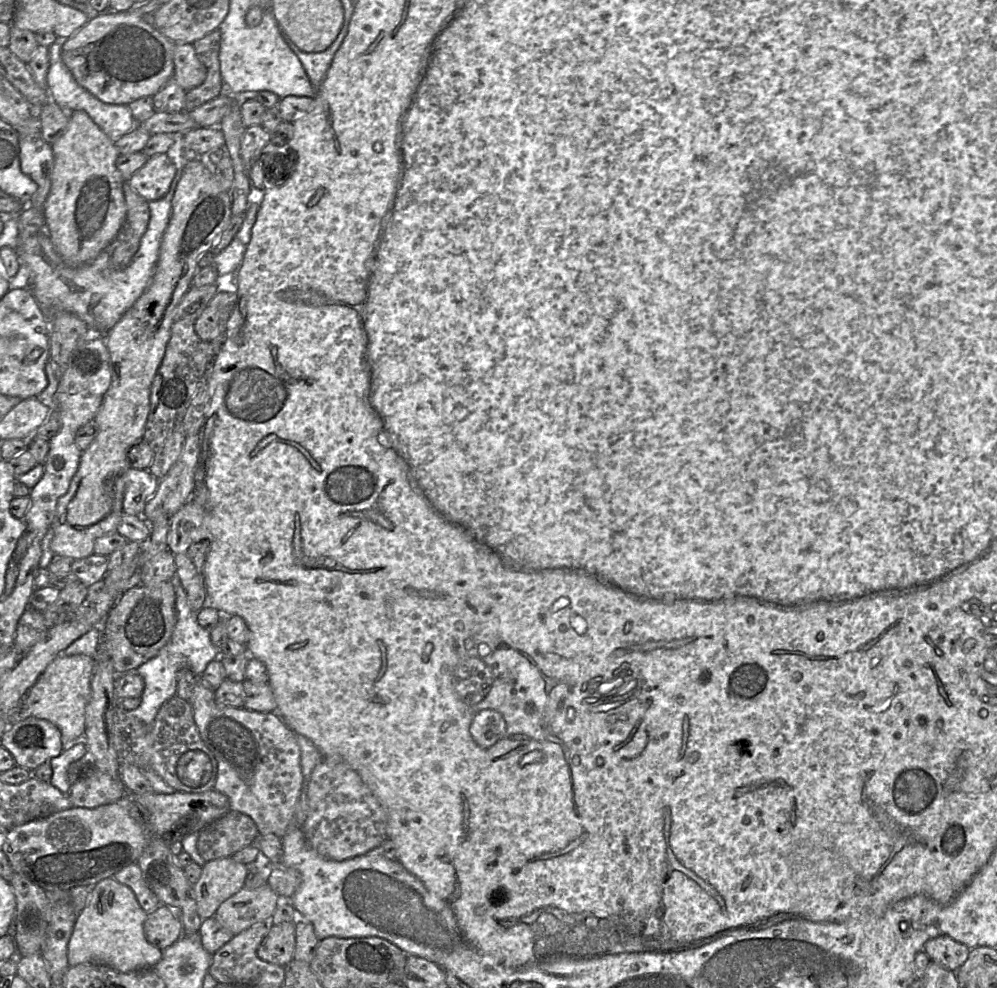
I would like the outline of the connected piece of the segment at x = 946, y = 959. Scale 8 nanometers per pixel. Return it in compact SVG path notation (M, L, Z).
M947 935L929 939L923 950L931 961L954 972L966 961L970 953L970 948Z

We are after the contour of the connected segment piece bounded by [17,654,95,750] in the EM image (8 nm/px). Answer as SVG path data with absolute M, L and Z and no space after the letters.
M84 654L58 655L22 698L17 720L36 717L53 723L61 732L63 750L76 743L84 743L86 705L91 693L94 666L94 657Z

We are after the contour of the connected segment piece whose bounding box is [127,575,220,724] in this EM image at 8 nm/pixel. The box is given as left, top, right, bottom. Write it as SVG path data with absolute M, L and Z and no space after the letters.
M178 577L171 580L175 591L175 609L177 622L169 642L159 653L140 665L135 671L144 680L144 689L140 696L141 703L127 712L145 724L151 724L160 707L177 692L177 673L180 669L188 667L196 676L201 676L207 665L220 657L220 650L211 642L210 632L202 628L197 622L197 613L188 605L186 593L180 584Z

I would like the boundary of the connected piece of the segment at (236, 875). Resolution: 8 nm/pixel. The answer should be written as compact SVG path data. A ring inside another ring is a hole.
M231 856L206 861L201 875L192 885L197 911L202 920L214 916L219 905L244 887L247 865L235 861Z

